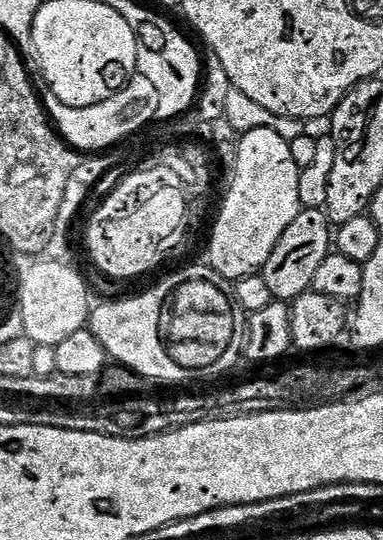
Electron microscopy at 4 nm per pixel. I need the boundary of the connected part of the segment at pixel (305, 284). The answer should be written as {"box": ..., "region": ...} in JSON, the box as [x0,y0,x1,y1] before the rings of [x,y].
{"box":[261,209,333,303],"region":[[[303,209],[297,219],[285,227],[285,235],[281,235],[277,247],[273,247],[269,259],[263,264],[261,276],[268,284],[272,298],[276,302],[290,303],[308,292],[315,284],[317,267],[325,263],[332,249],[333,229],[326,212],[323,209]]]}

